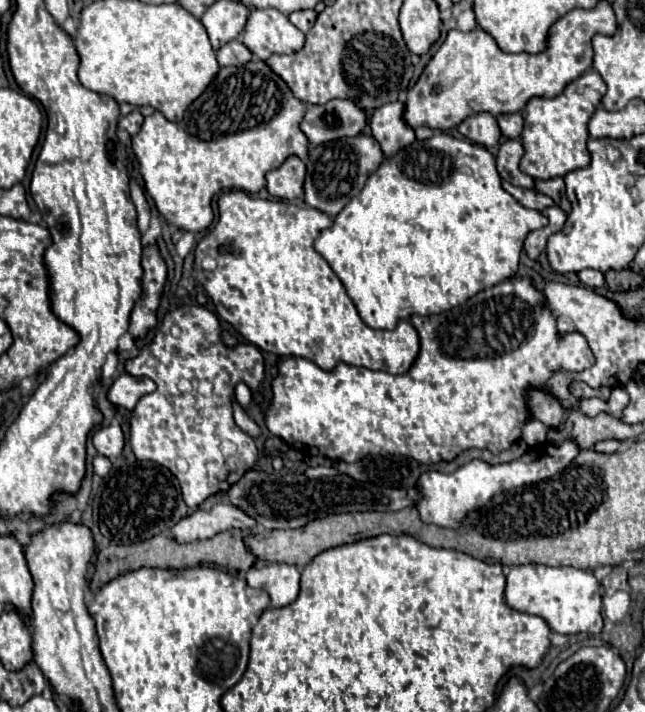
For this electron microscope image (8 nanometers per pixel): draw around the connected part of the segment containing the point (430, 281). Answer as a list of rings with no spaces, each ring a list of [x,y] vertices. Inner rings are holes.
[[[436,130],[432,138],[428,140],[416,140],[410,146],[398,150],[398,154],[386,158],[380,168],[370,174],[370,178],[366,180],[362,192],[358,196],[354,196],[342,210],[340,214],[334,218],[334,224],[330,228],[326,228],[314,242],[314,248],[320,256],[324,256],[324,260],[330,264],[330,268],[334,270],[334,274],[342,280],[348,296],[352,298],[360,318],[364,320],[366,326],[370,328],[378,328],[378,330],[394,330],[396,324],[400,320],[410,318],[412,314],[422,314],[422,316],[430,316],[430,314],[440,314],[446,312],[462,302],[466,302],[468,298],[472,298],[476,292],[496,286],[502,280],[508,280],[516,274],[518,270],[518,260],[520,260],[520,252],[522,252],[522,244],[528,232],[546,226],[546,216],[538,210],[528,210],[522,204],[518,204],[504,188],[502,188],[502,180],[500,174],[496,170],[496,158],[482,146],[472,144],[468,140],[458,140],[446,132]]]

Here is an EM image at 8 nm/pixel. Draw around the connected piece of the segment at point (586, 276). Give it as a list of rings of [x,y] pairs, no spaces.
[[[582,270],[582,272],[578,272],[578,280],[580,280],[582,284],[590,286],[590,288],[600,288],[600,286],[604,286],[604,276],[602,276],[602,272],[598,272],[598,270]]]

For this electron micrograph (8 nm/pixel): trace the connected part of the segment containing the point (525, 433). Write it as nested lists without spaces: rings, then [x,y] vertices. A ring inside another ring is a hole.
[[[528,418],[526,426],[522,426],[522,440],[528,446],[540,446],[542,442],[546,442],[546,434],[548,434],[548,426],[546,424],[538,424],[538,420]]]

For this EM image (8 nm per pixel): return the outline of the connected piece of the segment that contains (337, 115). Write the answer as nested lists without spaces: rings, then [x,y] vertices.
[[[330,100],[324,106],[306,106],[300,130],[310,144],[358,136],[366,126],[364,110],[350,100]]]

